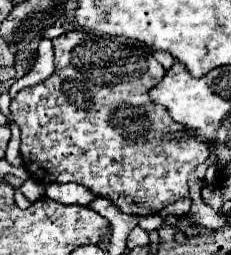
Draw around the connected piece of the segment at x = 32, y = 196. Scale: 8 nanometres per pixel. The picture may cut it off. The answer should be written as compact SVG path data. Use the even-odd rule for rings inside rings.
M28 178L28 180L22 184L20 192L22 192L30 202L36 202L38 198L44 196L44 186L42 186L42 184L36 184L32 178Z

